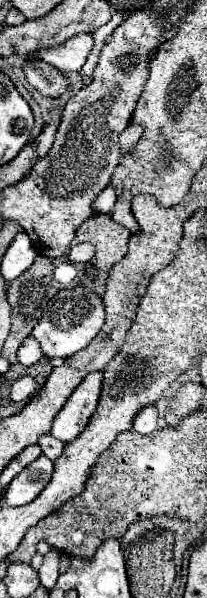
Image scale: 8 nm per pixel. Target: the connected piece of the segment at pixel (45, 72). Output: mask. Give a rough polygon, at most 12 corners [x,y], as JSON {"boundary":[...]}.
{"boundary":[[31,59],[22,72],[42,96],[58,98],[68,82],[54,66]]}

